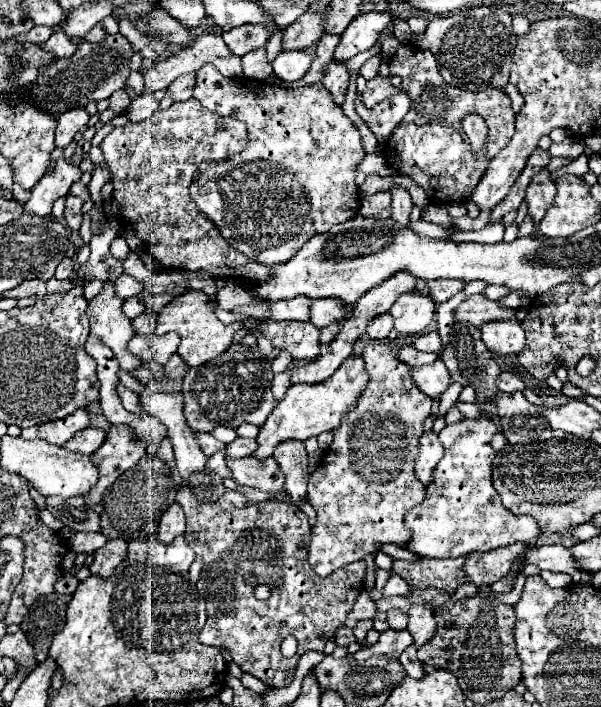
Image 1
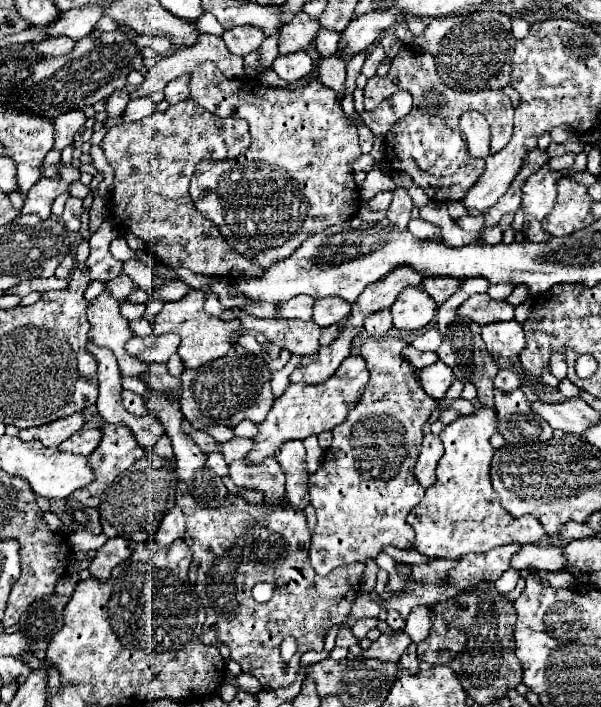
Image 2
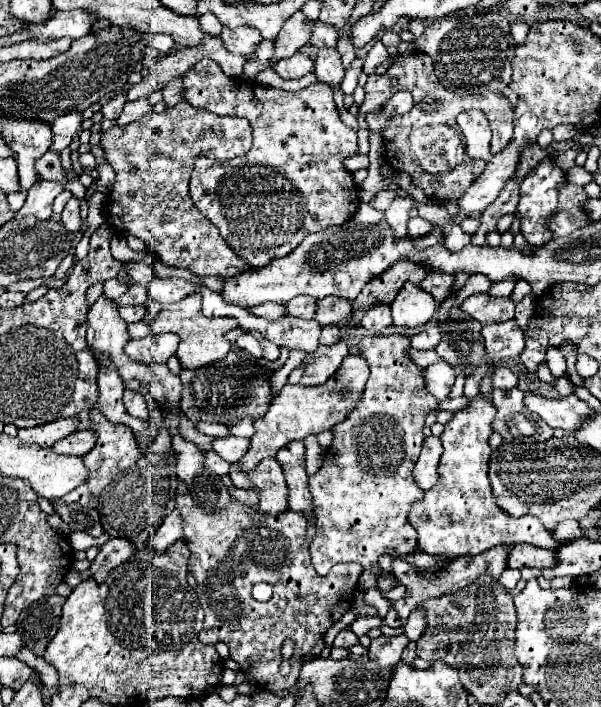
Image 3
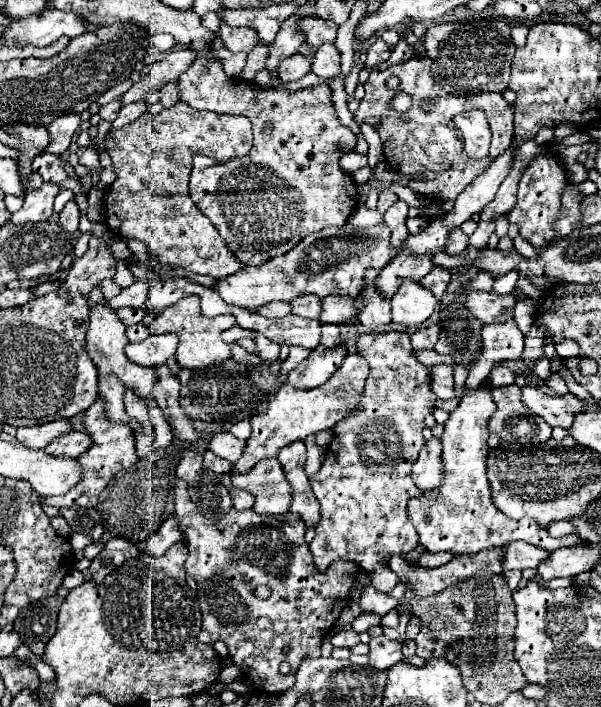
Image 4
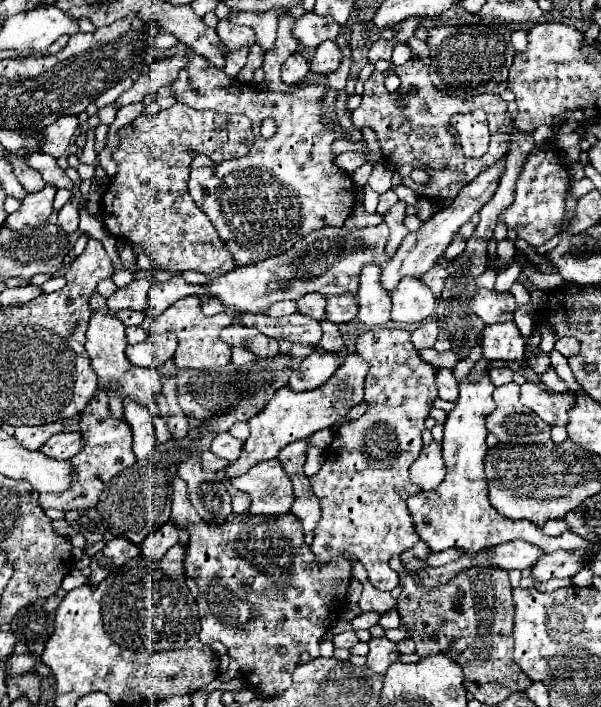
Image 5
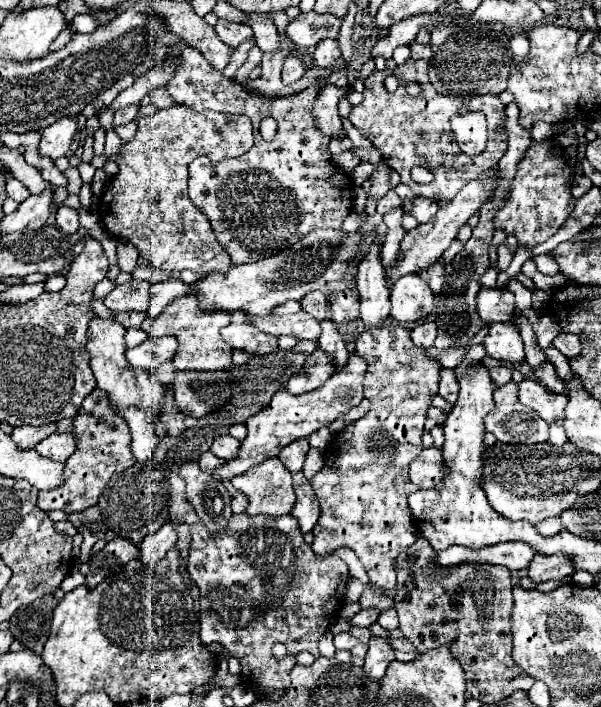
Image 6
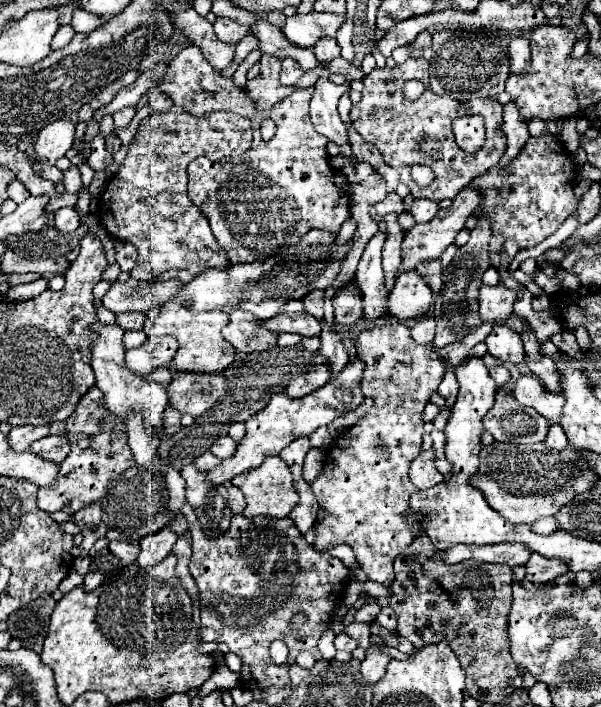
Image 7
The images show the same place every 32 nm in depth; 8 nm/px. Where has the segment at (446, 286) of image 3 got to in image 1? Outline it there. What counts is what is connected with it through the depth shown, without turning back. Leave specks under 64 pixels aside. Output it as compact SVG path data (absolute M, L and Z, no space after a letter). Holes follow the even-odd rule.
M430 280L428 288L430 288L430 296L436 304L442 304L446 300L450 300L454 294L458 294L460 290L464 290L464 282L462 280Z

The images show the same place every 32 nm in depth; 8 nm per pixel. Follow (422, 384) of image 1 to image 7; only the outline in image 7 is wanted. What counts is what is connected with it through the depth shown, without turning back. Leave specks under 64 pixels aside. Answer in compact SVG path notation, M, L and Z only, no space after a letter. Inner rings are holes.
M448 368L442 376L442 382L440 382L440 388L438 388L438 394L444 396L446 404L452 406L456 402L456 392L458 392L458 384L456 384L456 376L454 376L454 370Z

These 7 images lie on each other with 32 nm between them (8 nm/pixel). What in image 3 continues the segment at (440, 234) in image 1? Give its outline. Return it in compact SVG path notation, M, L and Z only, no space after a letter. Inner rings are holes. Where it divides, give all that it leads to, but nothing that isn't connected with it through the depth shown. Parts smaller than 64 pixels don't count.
M420 217L412 218L408 221L408 233L410 236L426 236L428 230L434 230L434 224Z

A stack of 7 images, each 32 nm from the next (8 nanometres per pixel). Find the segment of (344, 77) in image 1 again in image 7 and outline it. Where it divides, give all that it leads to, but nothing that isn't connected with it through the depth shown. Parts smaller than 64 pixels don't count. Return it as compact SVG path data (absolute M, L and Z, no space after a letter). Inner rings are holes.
M334 38L318 40L316 46L314 46L314 56L316 56L318 64L328 64L330 60L340 56L340 46L338 46L338 42Z

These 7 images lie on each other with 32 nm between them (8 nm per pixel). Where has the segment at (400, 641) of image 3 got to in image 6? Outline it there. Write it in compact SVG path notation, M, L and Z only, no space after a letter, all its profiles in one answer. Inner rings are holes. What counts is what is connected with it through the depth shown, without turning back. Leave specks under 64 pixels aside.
M372 638L370 640L370 650L366 654L366 664L364 672L372 676L374 680L380 680L388 668L388 664L394 660L394 648L386 638Z

